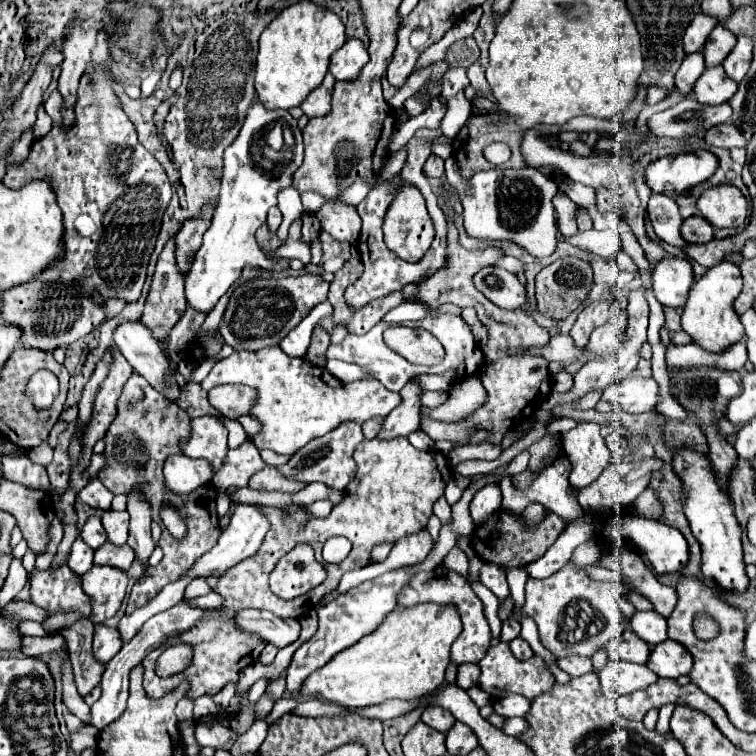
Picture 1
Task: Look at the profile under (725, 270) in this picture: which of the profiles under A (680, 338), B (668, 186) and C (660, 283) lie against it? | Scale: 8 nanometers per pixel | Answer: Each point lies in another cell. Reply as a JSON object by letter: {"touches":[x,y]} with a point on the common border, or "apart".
{"A":{"touches":[687,334]},"B":"apart","C":{"touches":[688,292]}}

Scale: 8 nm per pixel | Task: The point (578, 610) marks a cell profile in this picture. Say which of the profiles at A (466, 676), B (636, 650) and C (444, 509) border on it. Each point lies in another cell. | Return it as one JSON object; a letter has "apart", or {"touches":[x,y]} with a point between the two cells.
{"A":"apart","B":{"touches":[616,636]},"C":"apart"}

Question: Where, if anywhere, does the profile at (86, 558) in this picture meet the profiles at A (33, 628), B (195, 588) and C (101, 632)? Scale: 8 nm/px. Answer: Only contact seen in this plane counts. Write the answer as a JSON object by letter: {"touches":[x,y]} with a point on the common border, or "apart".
{"A":"apart","B":"apart","C":"apart"}

